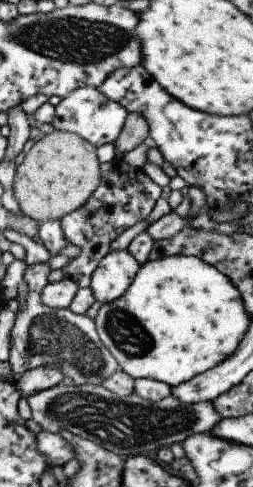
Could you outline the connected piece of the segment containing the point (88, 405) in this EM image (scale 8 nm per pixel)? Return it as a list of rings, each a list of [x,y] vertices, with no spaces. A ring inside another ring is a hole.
[[[59,384],[38,392],[27,399],[33,417],[46,431],[62,434],[68,429],[74,434],[104,445],[104,448],[125,458],[138,455],[157,455],[159,450],[174,444],[184,444],[196,434],[209,432],[222,422],[222,416],[214,410],[212,402],[184,404],[174,394],[162,402],[148,401],[138,392],[132,396],[120,396],[102,384]]]

